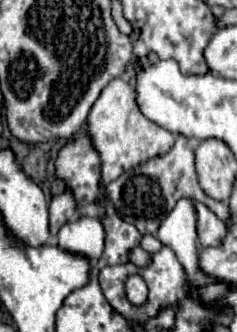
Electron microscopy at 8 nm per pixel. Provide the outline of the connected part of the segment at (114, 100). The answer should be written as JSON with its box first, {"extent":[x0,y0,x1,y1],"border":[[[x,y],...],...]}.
{"extent":[86,79,176,201],"border":[[[114,79],[106,85],[106,89],[100,93],[96,103],[92,105],[92,111],[86,121],[86,133],[92,141],[92,147],[100,153],[102,169],[100,169],[100,201],[106,195],[106,185],[120,177],[124,171],[130,171],[138,167],[142,161],[148,161],[154,155],[166,153],[176,140],[176,135],[166,131],[164,127],[156,125],[154,121],[148,121],[138,105],[136,105],[136,91],[126,79]]]}

